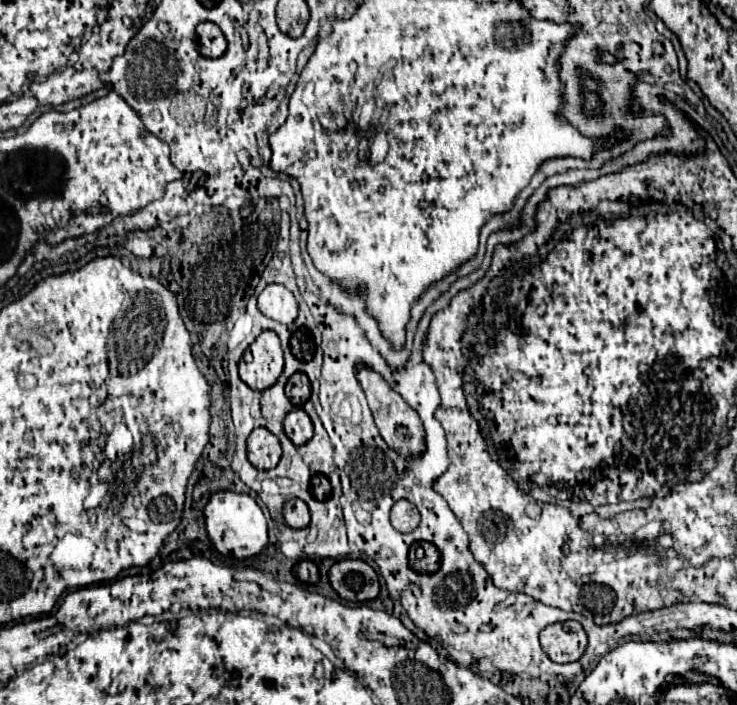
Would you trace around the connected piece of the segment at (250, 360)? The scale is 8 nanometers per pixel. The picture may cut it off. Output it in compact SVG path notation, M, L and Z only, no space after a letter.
M270 330L262 332L238 362L240 378L252 390L266 390L274 386L282 368L284 368L284 358L280 340Z

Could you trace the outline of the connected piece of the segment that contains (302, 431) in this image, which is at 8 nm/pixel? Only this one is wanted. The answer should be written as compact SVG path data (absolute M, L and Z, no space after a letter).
M300 406L292 408L292 412L286 416L286 420L284 420L284 432L286 432L286 436L296 446L302 446L302 444L306 444L312 438L312 434L314 434L312 422L310 422L308 414Z

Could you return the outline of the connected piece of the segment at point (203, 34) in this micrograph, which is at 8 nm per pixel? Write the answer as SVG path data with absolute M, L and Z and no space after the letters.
M202 22L196 28L200 54L206 58L220 58L226 52L226 38L222 30L212 22Z

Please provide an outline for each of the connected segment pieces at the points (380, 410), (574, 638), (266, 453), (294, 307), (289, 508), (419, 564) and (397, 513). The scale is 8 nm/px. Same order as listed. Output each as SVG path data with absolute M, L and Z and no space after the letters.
M362 368L358 372L358 382L366 394L368 406L372 410L376 428L380 430L380 436L384 438L384 442L398 452L402 458L410 458L410 456L420 456L426 450L426 440L424 440L424 428L422 428L422 420L416 416L416 412L412 412L412 408L408 408L408 404L382 380L380 374Z
M560 622L550 624L540 632L540 644L552 662L576 662L588 644L588 636L580 622Z
M256 428L248 436L248 460L252 462L254 468L258 470L272 470L280 462L282 448L278 438L266 430L266 428Z
M270 284L258 296L258 310L282 324L292 324L298 316L298 304L282 284Z
M288 500L288 502L284 504L282 516L284 516L284 522L286 522L290 528L304 528L304 526L310 524L308 506L306 506L302 500Z
M416 542L410 548L410 566L416 572L438 572L440 568L440 552L430 542Z
M398 500L394 506L392 506L392 526L398 530L398 532L412 532L418 528L420 524L420 512L414 504L410 504L408 500Z

